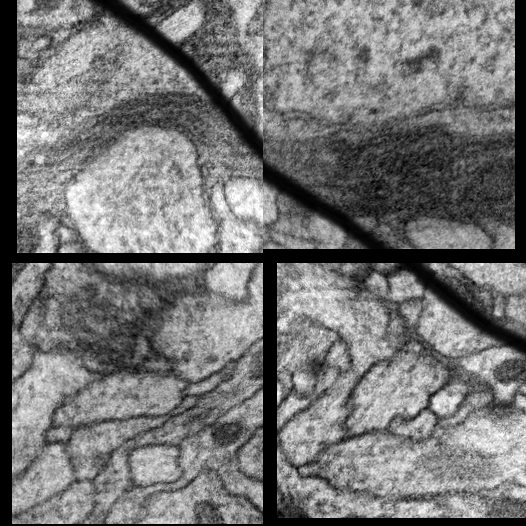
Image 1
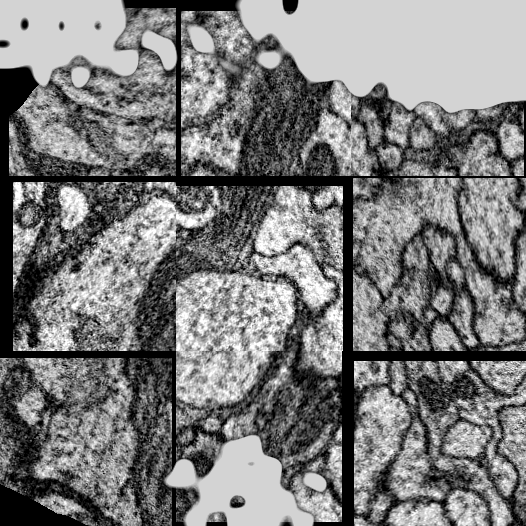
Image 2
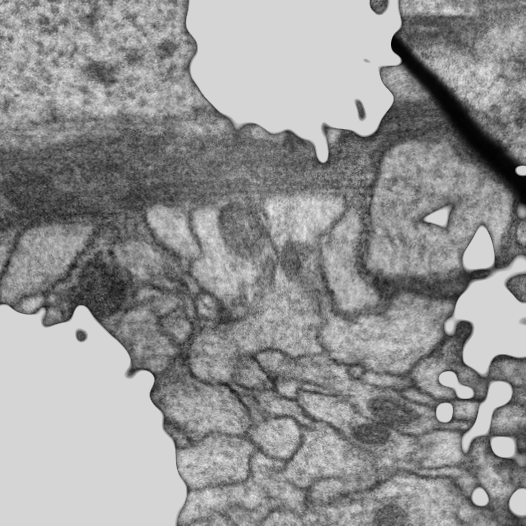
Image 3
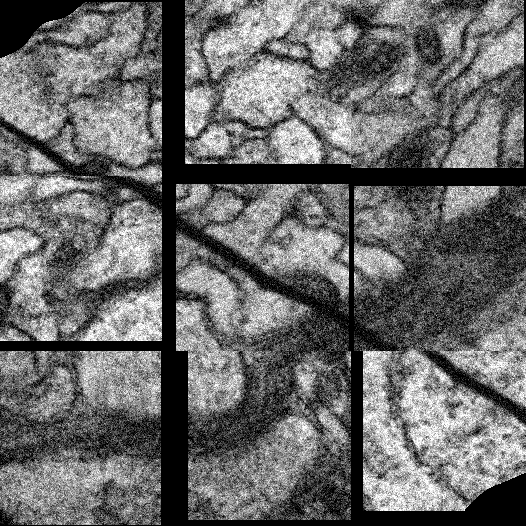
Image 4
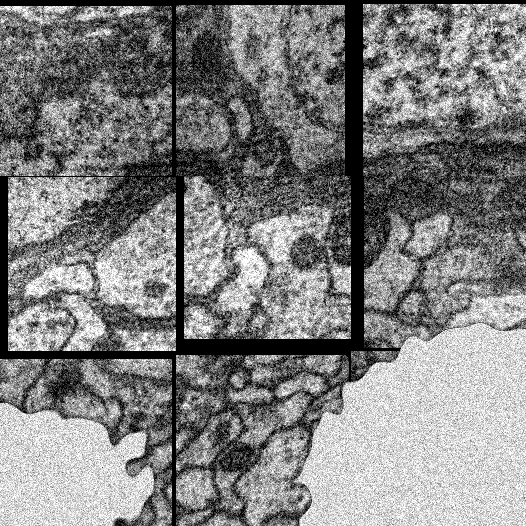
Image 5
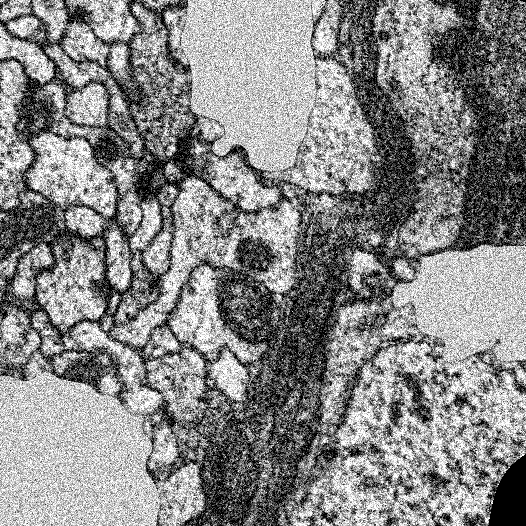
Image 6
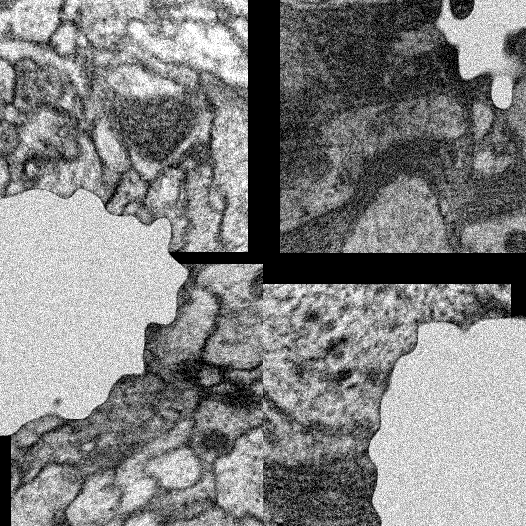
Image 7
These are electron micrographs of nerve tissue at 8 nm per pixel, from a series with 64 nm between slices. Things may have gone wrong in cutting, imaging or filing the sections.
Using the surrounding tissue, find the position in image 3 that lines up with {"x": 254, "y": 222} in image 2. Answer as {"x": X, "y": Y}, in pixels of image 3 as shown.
{"x": 314, "y": 181}

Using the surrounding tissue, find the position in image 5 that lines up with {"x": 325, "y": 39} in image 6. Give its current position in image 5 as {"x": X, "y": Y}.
{"x": 82, "y": 279}

